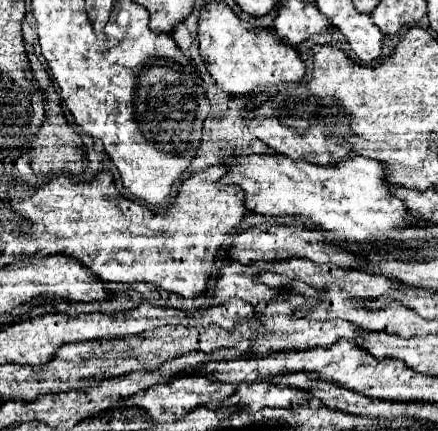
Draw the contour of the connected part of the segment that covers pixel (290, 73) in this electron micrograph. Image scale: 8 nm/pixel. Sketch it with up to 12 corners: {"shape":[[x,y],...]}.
{"shape":[[223,2],[201,10],[199,52],[231,96],[301,82],[305,62]]}

